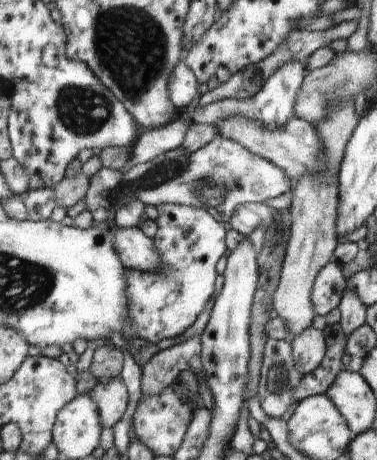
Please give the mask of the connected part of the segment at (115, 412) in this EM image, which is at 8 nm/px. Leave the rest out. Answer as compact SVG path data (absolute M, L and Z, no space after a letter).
M114 378L112 381L108 381L106 385L98 382L88 394L99 405L101 422L104 428L112 428L127 410L129 395L122 379Z

